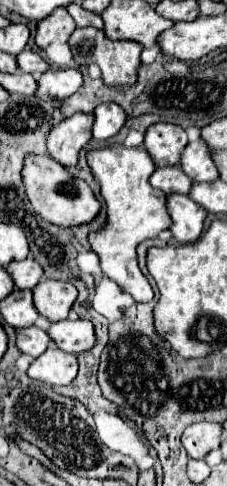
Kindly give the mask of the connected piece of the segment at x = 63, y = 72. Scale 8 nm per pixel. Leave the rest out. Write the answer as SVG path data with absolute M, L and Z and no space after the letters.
M60 69L46 71L38 77L36 95L42 101L50 99L66 99L82 87L82 73L78 69Z

